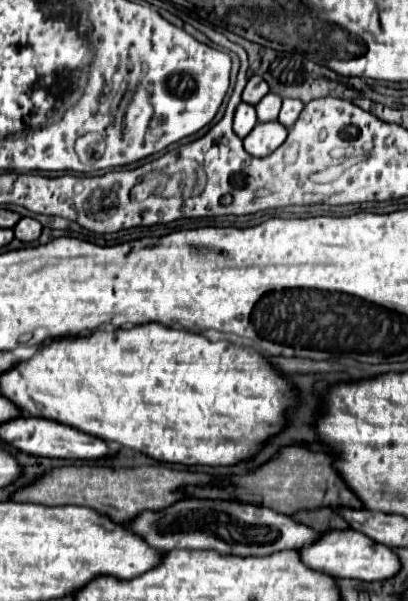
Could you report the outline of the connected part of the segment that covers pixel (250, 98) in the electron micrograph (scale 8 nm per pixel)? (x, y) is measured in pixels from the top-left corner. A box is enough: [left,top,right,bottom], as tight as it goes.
[242,76,268,104]

